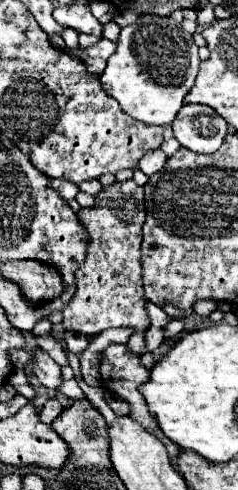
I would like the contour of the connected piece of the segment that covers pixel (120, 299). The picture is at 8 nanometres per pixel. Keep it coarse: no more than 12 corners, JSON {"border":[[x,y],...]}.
{"border":[[132,179],[80,209],[90,259],[64,329],[144,331],[142,187]]}

